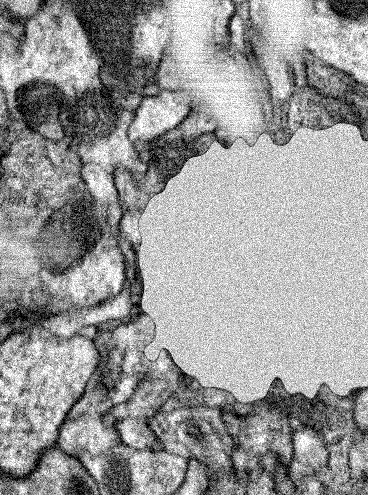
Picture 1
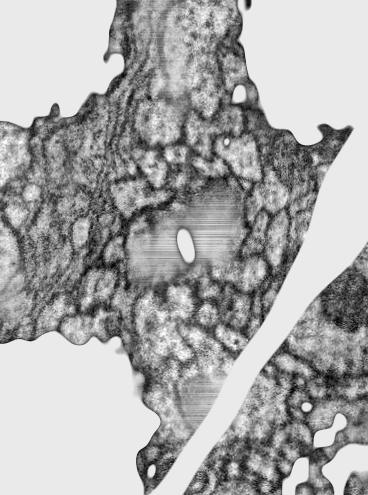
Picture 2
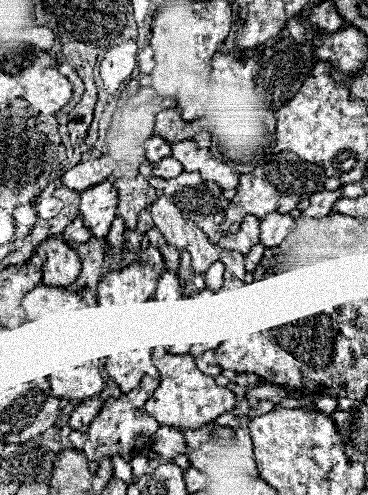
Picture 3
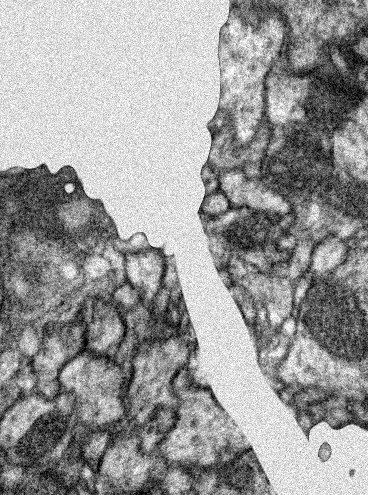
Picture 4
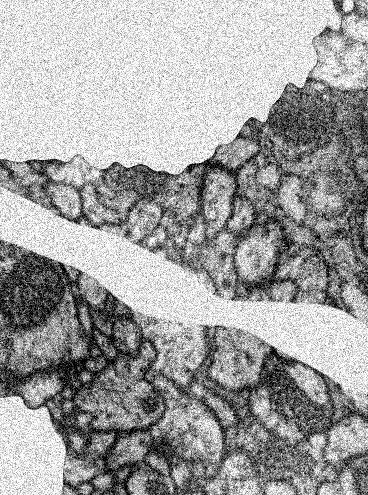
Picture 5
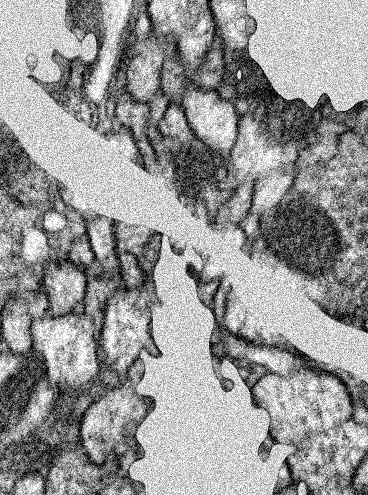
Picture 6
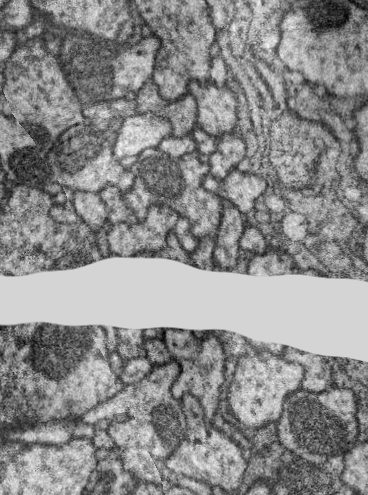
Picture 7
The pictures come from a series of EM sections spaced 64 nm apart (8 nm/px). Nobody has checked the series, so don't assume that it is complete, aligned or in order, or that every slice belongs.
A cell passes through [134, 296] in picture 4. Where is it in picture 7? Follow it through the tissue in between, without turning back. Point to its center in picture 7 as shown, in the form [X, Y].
[254, 242]

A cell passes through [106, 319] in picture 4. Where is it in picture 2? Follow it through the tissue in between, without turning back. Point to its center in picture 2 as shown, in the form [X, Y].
[96, 285]

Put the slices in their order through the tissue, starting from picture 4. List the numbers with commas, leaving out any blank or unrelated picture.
4, 3, 5, 6, 1, 7, 2

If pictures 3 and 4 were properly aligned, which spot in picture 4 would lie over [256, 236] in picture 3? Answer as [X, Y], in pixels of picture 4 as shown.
[305, 269]

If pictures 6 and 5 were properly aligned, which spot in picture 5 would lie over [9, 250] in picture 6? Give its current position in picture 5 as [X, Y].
[314, 205]

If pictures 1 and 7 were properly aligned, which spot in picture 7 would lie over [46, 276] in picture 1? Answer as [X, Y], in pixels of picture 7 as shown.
[42, 379]

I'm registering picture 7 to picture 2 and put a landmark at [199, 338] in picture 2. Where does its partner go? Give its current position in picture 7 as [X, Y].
[162, 379]

